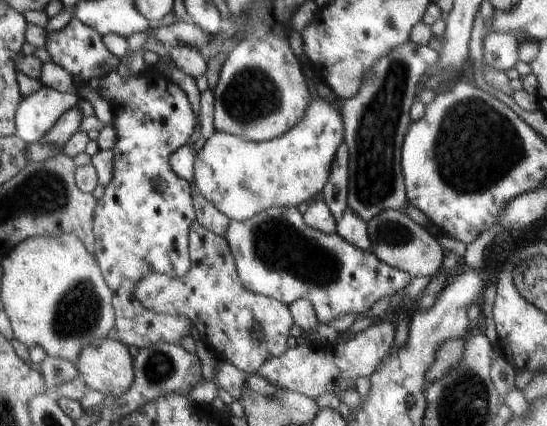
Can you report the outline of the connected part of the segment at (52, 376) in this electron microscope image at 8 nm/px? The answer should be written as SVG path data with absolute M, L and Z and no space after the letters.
M46 356L36 367L43 376L44 393L56 401L60 400L58 397L60 385L81 377L75 364L53 356Z

